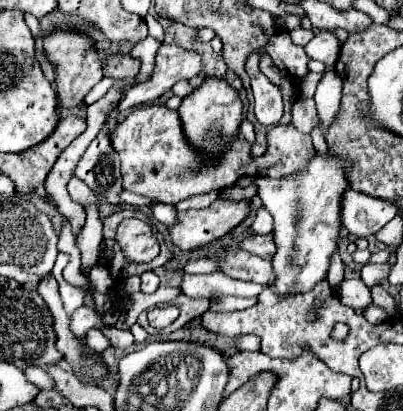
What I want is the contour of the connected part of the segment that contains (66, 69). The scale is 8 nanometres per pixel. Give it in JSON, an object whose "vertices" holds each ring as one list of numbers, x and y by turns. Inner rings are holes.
{"vertices":[[55,27,51,33,47,33,43,37,45,43,45,53,47,59,51,59,55,75,57,75,57,93,59,93,59,103,67,109,79,105,83,101,83,97,103,79,103,71,101,71,101,63,99,63,99,55,95,49,95,41,91,37,85,37,77,31,71,31,69,27,61,29]]}

